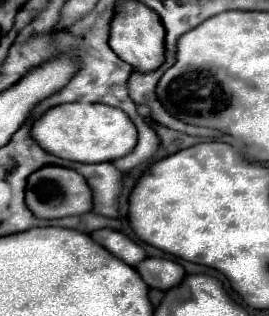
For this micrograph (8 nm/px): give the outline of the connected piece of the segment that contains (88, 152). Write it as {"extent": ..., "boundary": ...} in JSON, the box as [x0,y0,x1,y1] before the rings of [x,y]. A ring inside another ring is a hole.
{"extent":[30,103,136,163],"boundary":[[[102,103],[58,105],[46,111],[46,115],[34,123],[30,133],[34,135],[38,145],[52,155],[80,163],[116,161],[128,155],[136,143],[136,129],[134,123],[130,123],[130,117],[122,109]]]}

